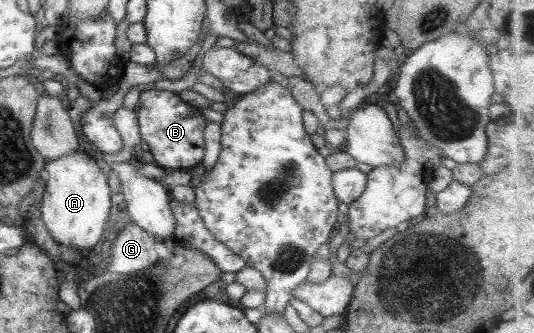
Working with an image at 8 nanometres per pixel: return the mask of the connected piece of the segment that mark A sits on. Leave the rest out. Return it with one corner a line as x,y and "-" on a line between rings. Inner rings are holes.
79,151
45,160
44,171
48,179
39,212
51,238
72,249
94,252
104,238
104,227
111,208
106,174
103,174
92,157

